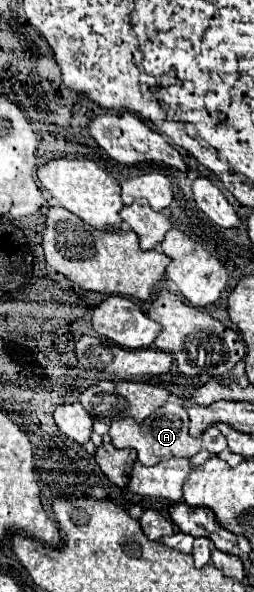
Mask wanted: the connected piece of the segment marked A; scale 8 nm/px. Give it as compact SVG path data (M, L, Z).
M167 402L157 412L153 412L153 418L145 418L143 422L135 422L133 418L113 420L109 434L111 434L111 442L115 448L135 448L137 460L143 466L153 466L169 458L191 458L199 450L209 450L213 454L219 454L221 450L227 448L225 436L215 426L205 430L201 438L191 438L187 432L187 422L189 422L187 410L177 402Z

